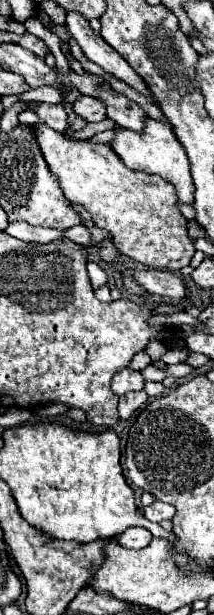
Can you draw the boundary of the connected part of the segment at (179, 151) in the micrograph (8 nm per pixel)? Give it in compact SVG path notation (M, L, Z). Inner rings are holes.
M146 117L144 123L146 123L146 127L144 127L142 133L128 131L128 129L122 129L122 127L114 127L116 135L110 141L110 147L116 151L116 155L120 155L120 159L124 161L124 165L128 169L160 175L162 179L166 179L168 183L172 183L176 187L178 201L192 203L194 201L194 181L192 181L192 175L190 175L190 161L186 157L184 147L174 137L174 131L168 123L148 119L148 117Z

